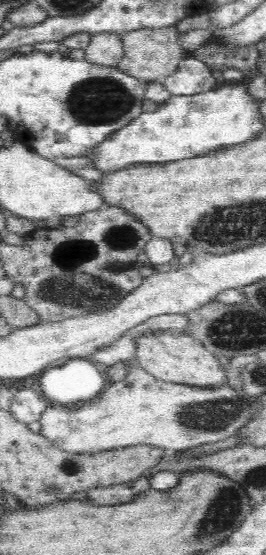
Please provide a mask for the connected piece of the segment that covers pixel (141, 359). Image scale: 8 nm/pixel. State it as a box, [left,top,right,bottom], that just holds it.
[134,330,228,387]

